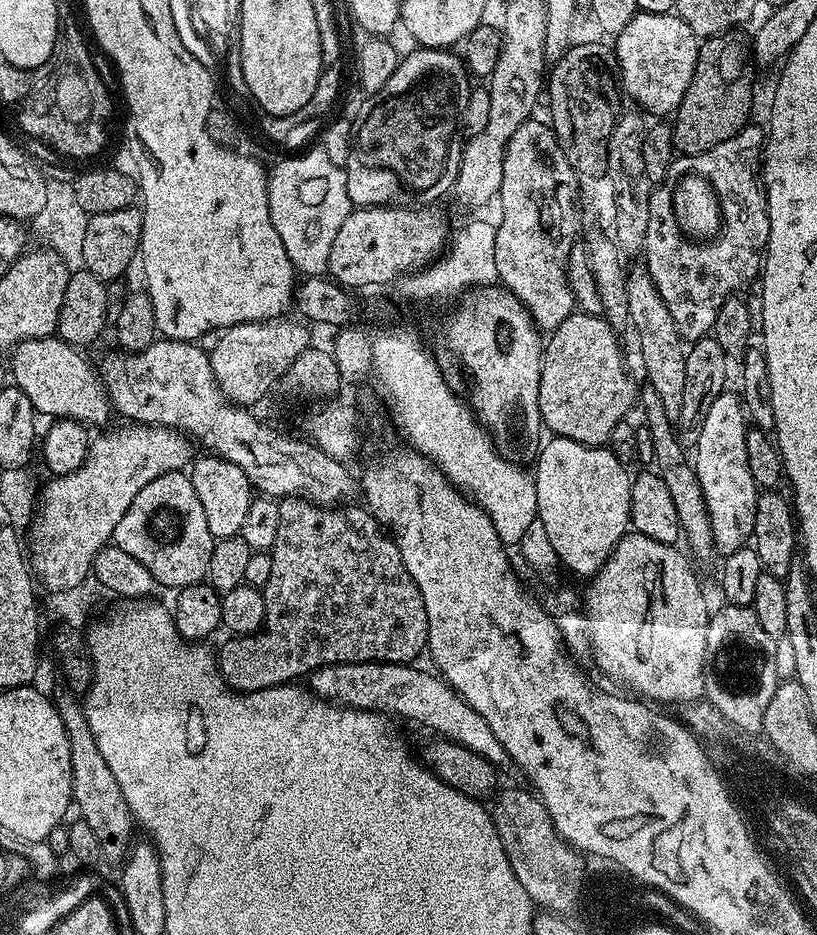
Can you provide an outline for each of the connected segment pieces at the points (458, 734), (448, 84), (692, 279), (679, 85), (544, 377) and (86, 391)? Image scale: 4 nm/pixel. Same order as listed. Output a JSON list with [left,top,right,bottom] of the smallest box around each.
[[306,664,513,770],[346,47,470,208],[642,122,770,342],[614,11,700,118],[539,312,638,445],[11,334,110,426]]

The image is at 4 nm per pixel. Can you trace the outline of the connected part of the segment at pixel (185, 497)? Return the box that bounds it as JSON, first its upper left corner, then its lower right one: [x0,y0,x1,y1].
[112,471,214,590]

